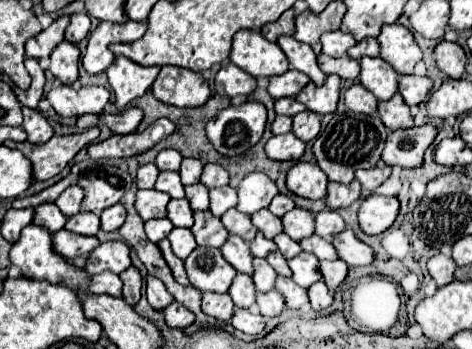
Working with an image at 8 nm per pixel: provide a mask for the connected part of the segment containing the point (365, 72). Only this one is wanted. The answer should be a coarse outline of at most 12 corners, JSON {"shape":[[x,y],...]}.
{"shape":[[363,57],[359,83],[379,101],[397,91],[399,73],[381,57]]}

